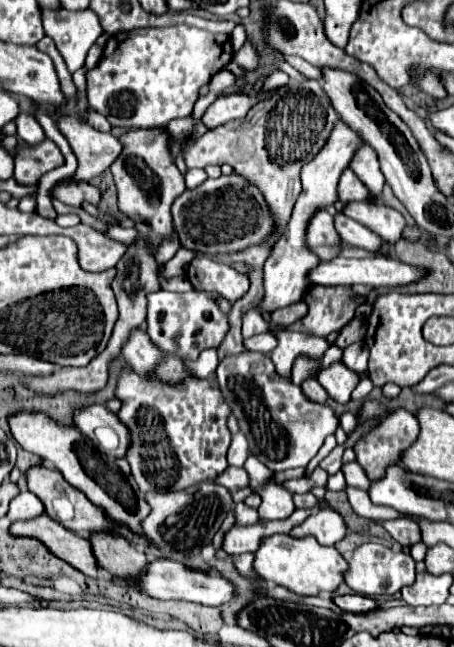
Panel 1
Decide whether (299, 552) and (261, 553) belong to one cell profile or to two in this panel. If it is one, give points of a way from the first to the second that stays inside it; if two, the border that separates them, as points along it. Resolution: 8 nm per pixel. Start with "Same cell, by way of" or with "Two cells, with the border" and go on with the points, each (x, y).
Same cell, by way of (284, 559)

